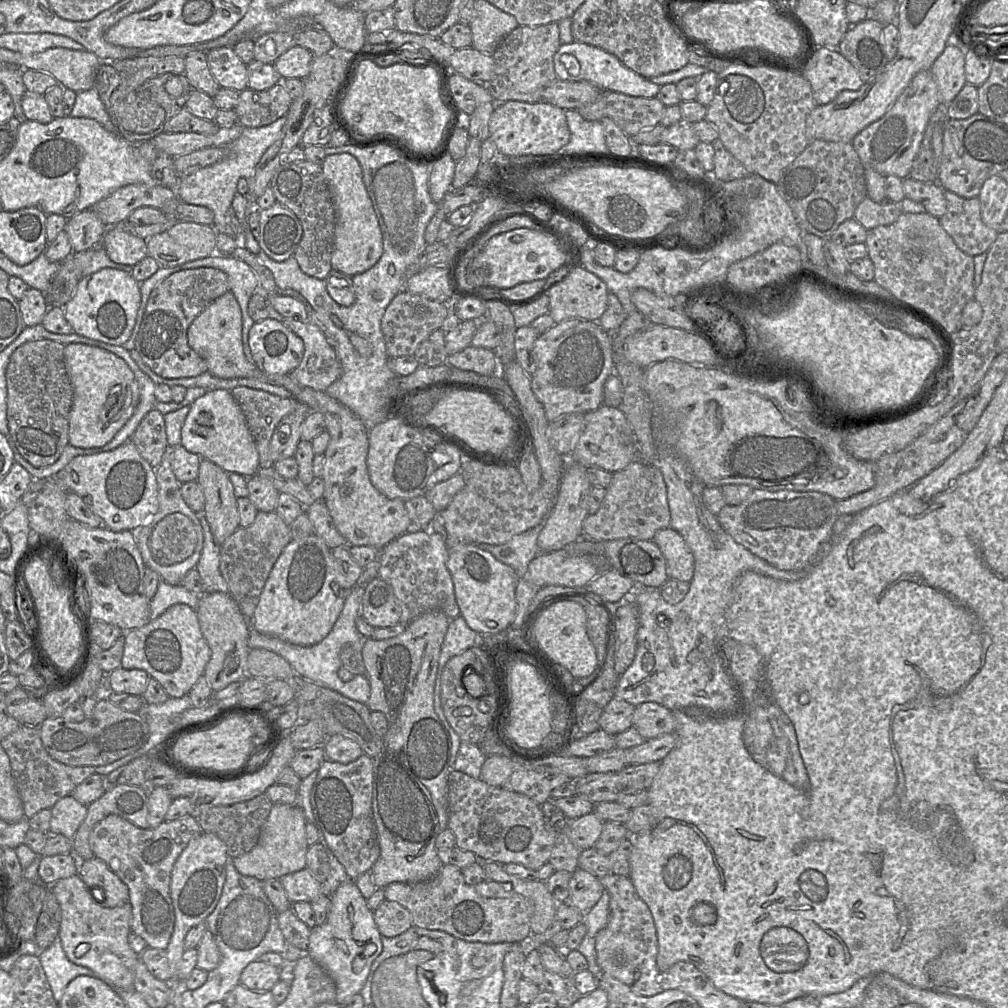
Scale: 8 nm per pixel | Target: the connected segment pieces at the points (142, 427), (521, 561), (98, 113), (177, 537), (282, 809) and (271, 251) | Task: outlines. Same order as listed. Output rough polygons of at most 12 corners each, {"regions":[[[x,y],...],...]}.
{"regions":[[[150,410],[129,441],[156,468],[168,447],[163,414]],[[546,518],[500,545],[470,544],[510,566],[520,579],[540,552]],[[94,88],[77,92],[70,116],[120,134]],[[166,515],[153,527],[150,551],[160,565],[190,557],[192,521]],[[274,803],[256,846],[232,859],[261,881],[306,868],[306,819]],[[281,203],[260,210],[258,243],[271,259],[293,256],[299,219]]]}

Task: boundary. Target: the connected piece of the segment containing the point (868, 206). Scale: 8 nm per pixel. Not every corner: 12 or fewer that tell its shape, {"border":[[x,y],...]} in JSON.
{"border":[[866,197],[853,218],[866,230],[894,223],[899,204]]}

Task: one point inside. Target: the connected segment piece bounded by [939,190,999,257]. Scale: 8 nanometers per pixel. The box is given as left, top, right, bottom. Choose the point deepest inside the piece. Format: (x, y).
(962, 221)

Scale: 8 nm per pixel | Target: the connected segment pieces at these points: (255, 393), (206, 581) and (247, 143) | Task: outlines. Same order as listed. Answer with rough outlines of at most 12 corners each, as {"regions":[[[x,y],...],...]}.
{"regions":[[[248,387],[231,394],[245,416],[260,468],[270,442],[298,401]],[[196,514],[204,542],[195,568],[205,593],[229,594],[220,571],[220,545],[204,514]],[[286,115],[244,128],[224,159],[181,177],[172,191],[209,208],[216,232],[235,238],[231,203],[240,178],[278,138]]]}

